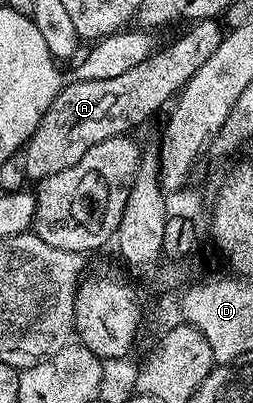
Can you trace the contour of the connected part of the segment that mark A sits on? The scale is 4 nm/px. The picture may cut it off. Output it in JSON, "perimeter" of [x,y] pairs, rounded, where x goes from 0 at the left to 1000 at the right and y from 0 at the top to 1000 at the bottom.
{"perimeter":[[[779,67],[739,69],[751,72],[708,99],[680,102],[660,119],[628,117],[553,159],[538,159],[530,169],[486,186],[423,199],[292,199],[265,206],[209,248],[206,263],[178,275],[158,310],[91,370],[107,444],[158,452],[178,439],[202,439],[206,432],[229,432],[245,422],[292,412],[364,365],[423,350],[435,340],[494,335],[526,325],[522,318],[601,290],[668,246],[676,251],[751,199],[759,184],[810,154],[822,154],[842,136],[838,114],[798,112],[798,89],[767,72]]]}

